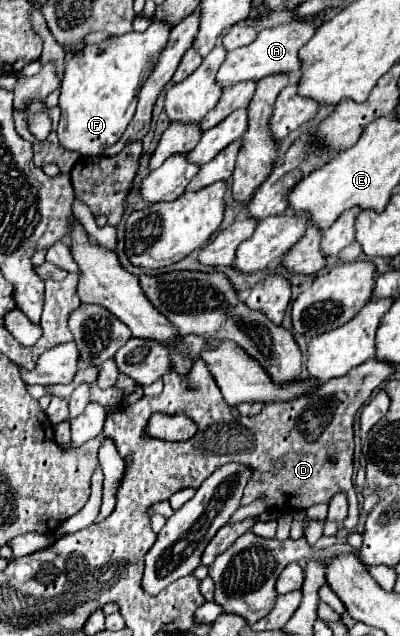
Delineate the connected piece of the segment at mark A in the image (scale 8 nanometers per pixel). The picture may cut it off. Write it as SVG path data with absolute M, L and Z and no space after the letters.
M313 16L307 20L297 20L297 22L289 22L277 28L265 28L259 32L257 40L249 46L243 46L239 50L227 52L225 62L221 64L219 72L217 72L217 84L221 88L229 88L235 86L237 82L243 80L261 80L263 76L269 74L279 74L279 72L289 72L289 74L297 74L299 72L299 48L313 36L313 32L317 30L317 26L321 24L321 16Z

